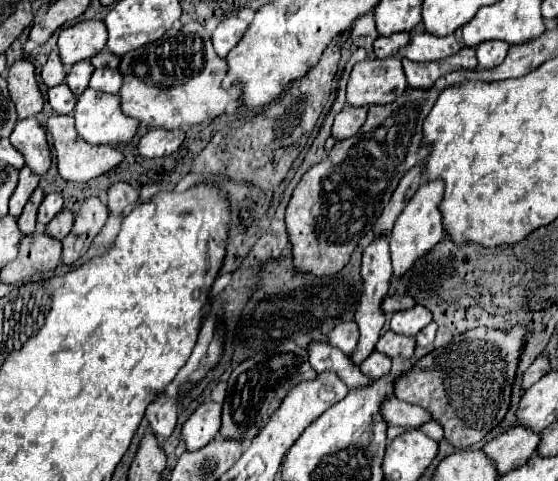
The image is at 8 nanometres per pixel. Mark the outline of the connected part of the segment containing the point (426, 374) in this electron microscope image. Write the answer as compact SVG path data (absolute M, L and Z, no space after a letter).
M513 325L511 331L471 329L449 345L435 347L405 371L395 383L395 397L431 411L435 421L443 425L445 439L457 449L471 447L491 433L509 411L511 389L527 335L525 325Z

